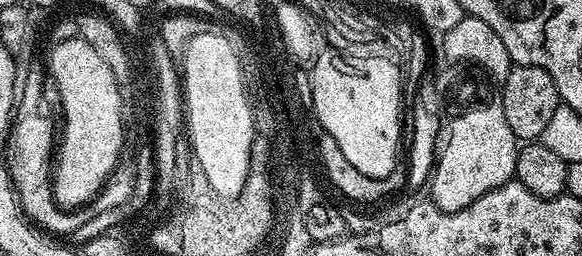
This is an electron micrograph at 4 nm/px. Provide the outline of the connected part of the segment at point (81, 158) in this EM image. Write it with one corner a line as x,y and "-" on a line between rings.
80,35
55,44
49,50
48,76
59,87
60,116
66,119
66,125
60,128
60,143
52,168
54,201
59,208
79,210
101,192
121,154
124,129
121,94
108,62
104,62
96,47
90,46

